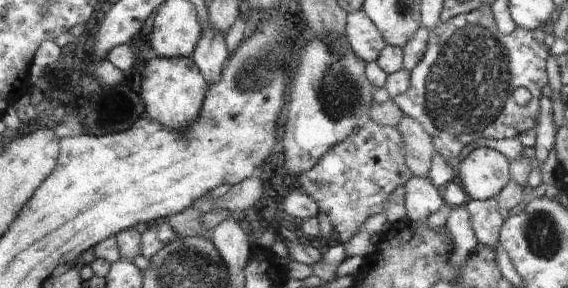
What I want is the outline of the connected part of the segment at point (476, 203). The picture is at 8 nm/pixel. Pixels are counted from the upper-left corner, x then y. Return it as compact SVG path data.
M496 198L470 199L462 207L468 212L470 230L476 236L477 242L486 246L496 245L499 228L503 221L498 212Z

